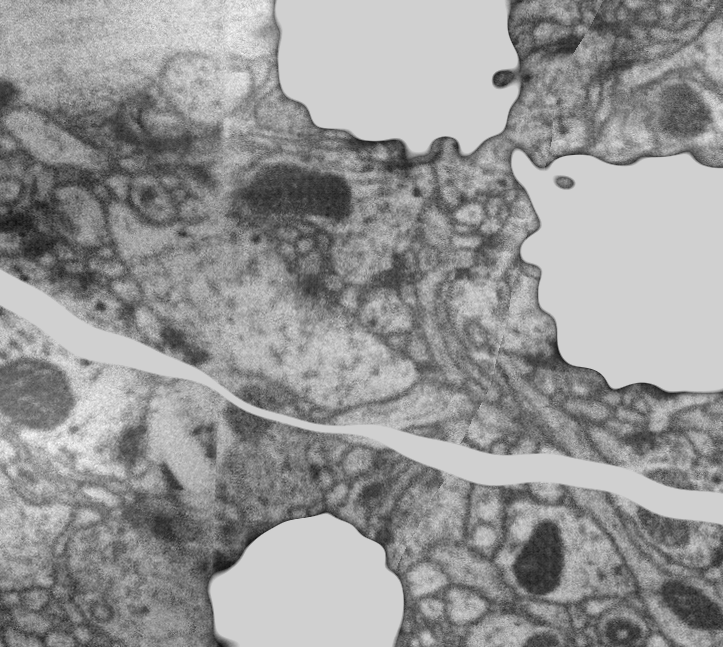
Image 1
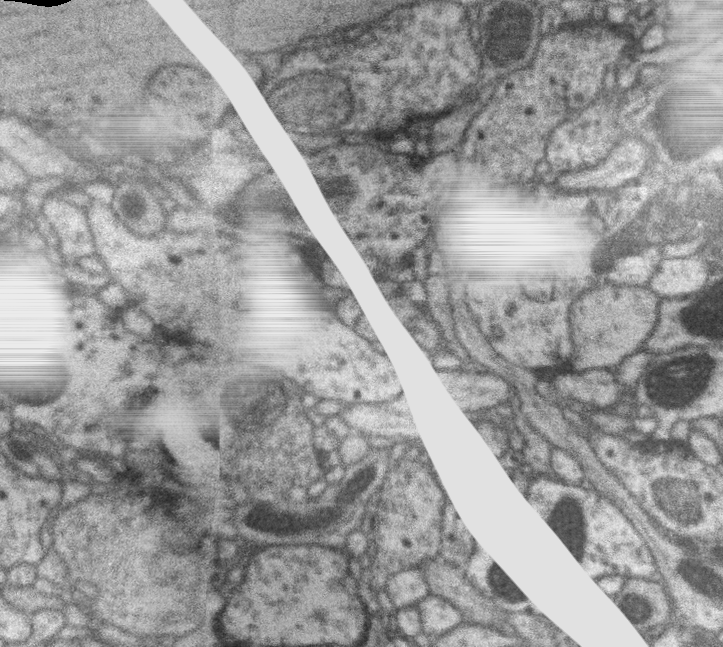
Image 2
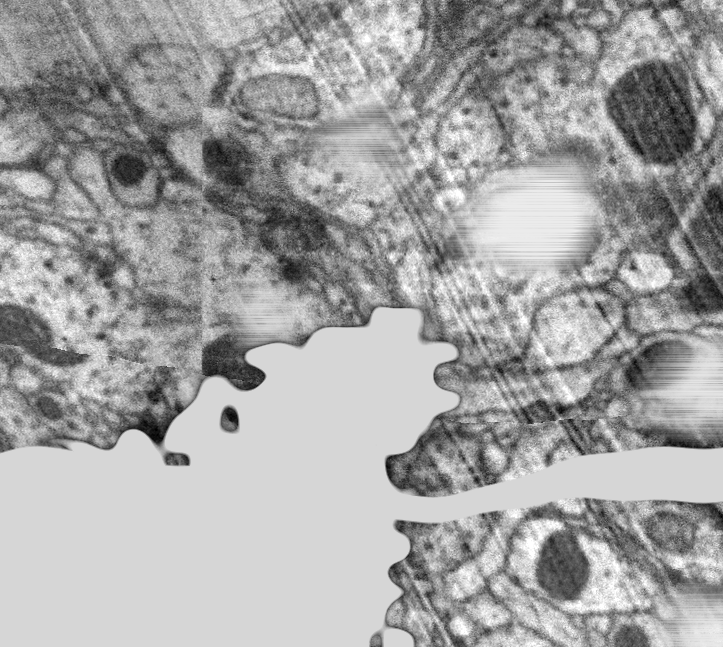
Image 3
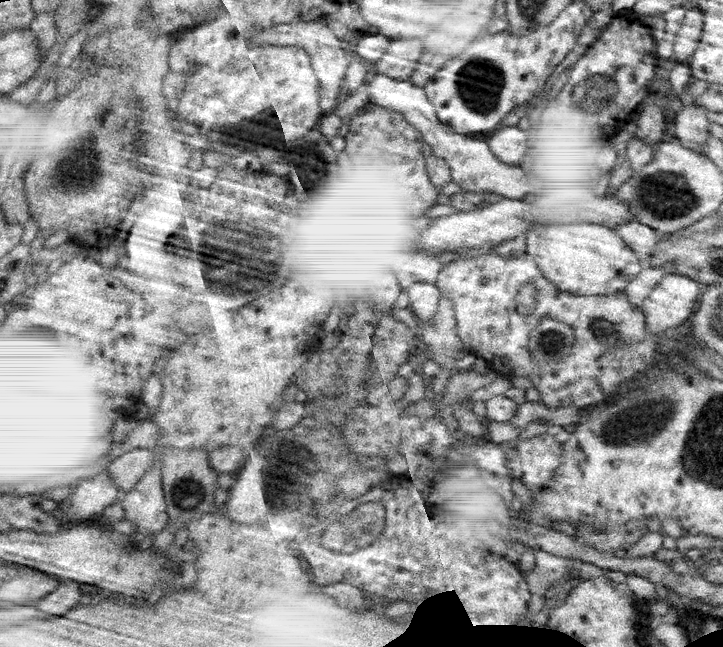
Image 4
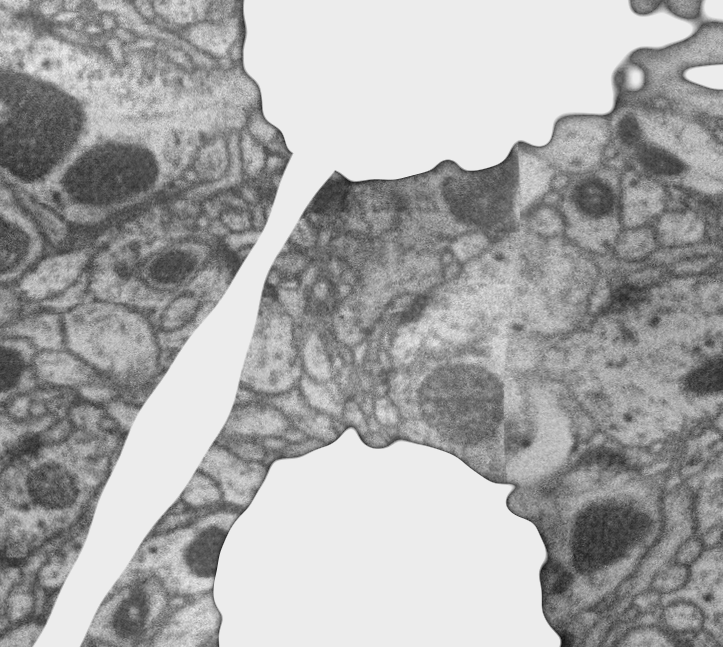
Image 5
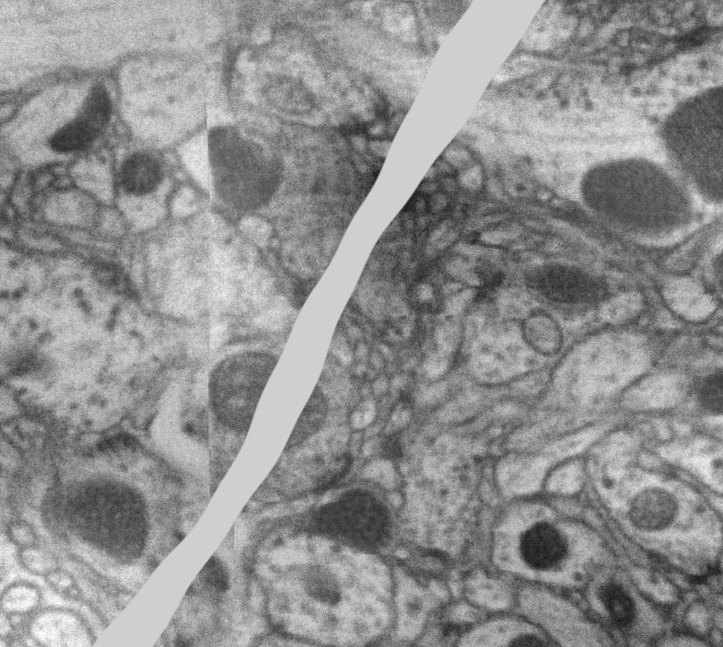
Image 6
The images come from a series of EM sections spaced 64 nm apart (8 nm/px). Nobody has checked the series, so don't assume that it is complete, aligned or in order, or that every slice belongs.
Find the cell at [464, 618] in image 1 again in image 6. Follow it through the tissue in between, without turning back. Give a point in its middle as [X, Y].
[484, 587]

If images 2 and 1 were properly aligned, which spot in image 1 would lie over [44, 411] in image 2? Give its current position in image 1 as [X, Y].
[45, 435]

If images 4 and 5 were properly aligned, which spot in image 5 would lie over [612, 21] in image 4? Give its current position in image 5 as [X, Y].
[21, 558]

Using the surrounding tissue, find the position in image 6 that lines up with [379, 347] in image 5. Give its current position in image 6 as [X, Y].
[368, 352]

